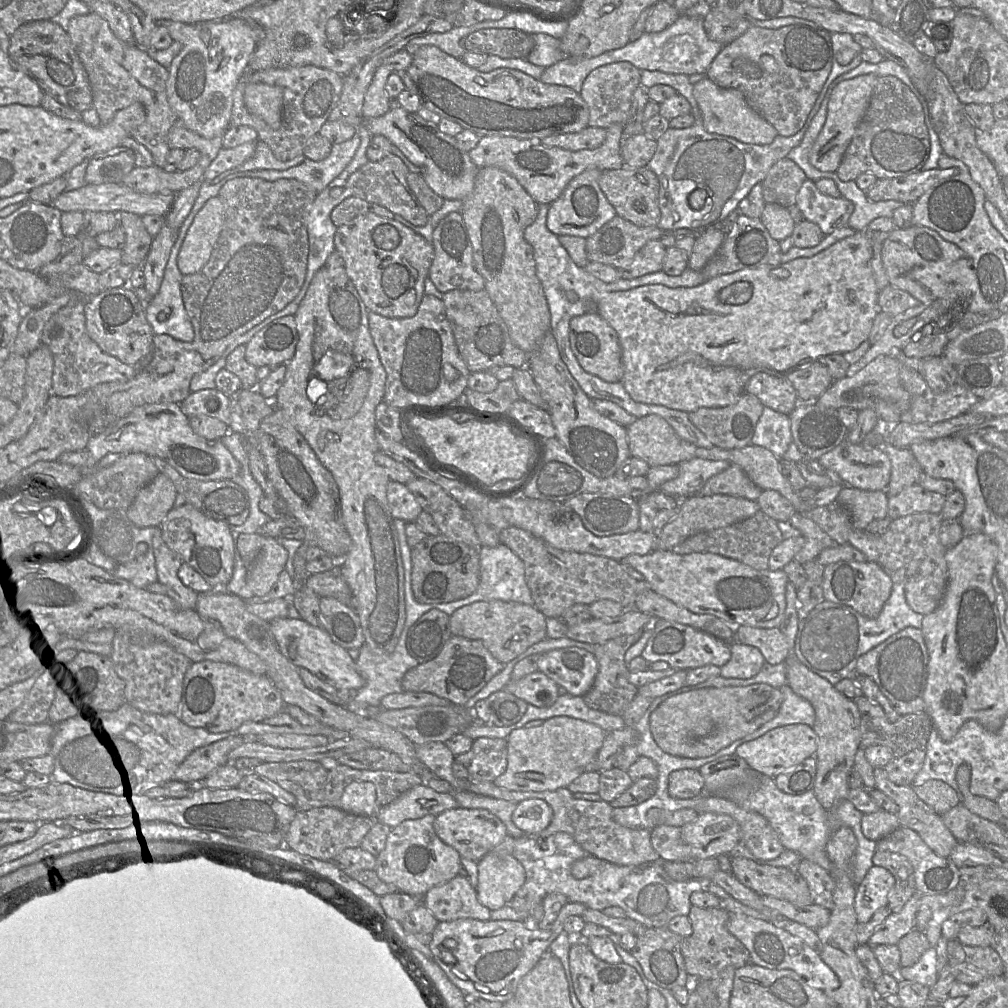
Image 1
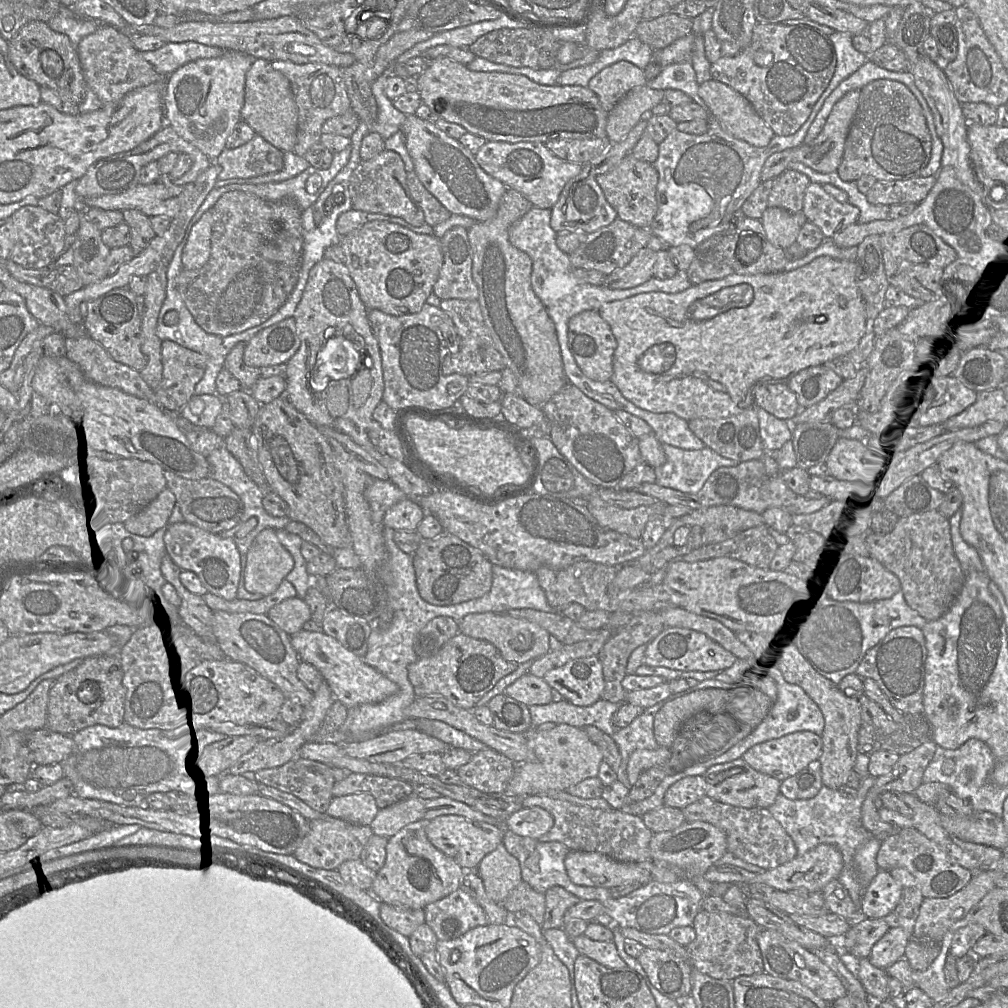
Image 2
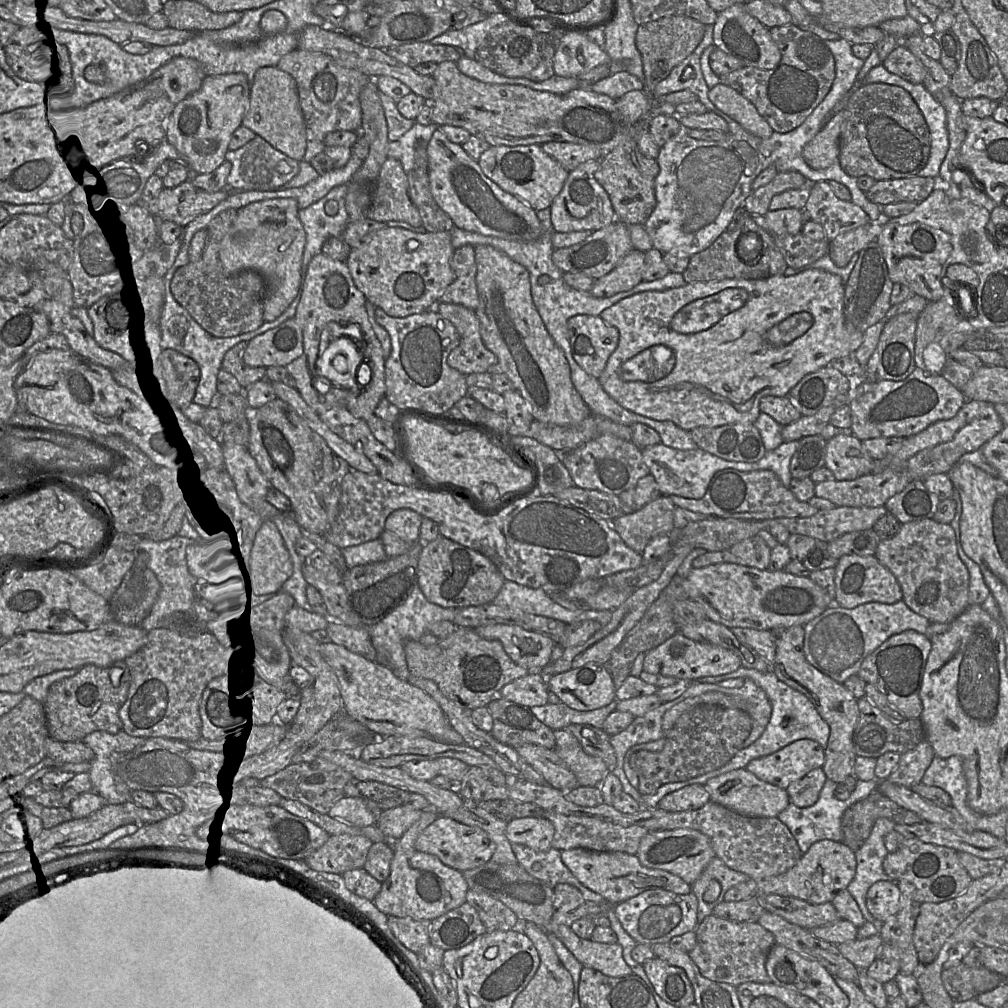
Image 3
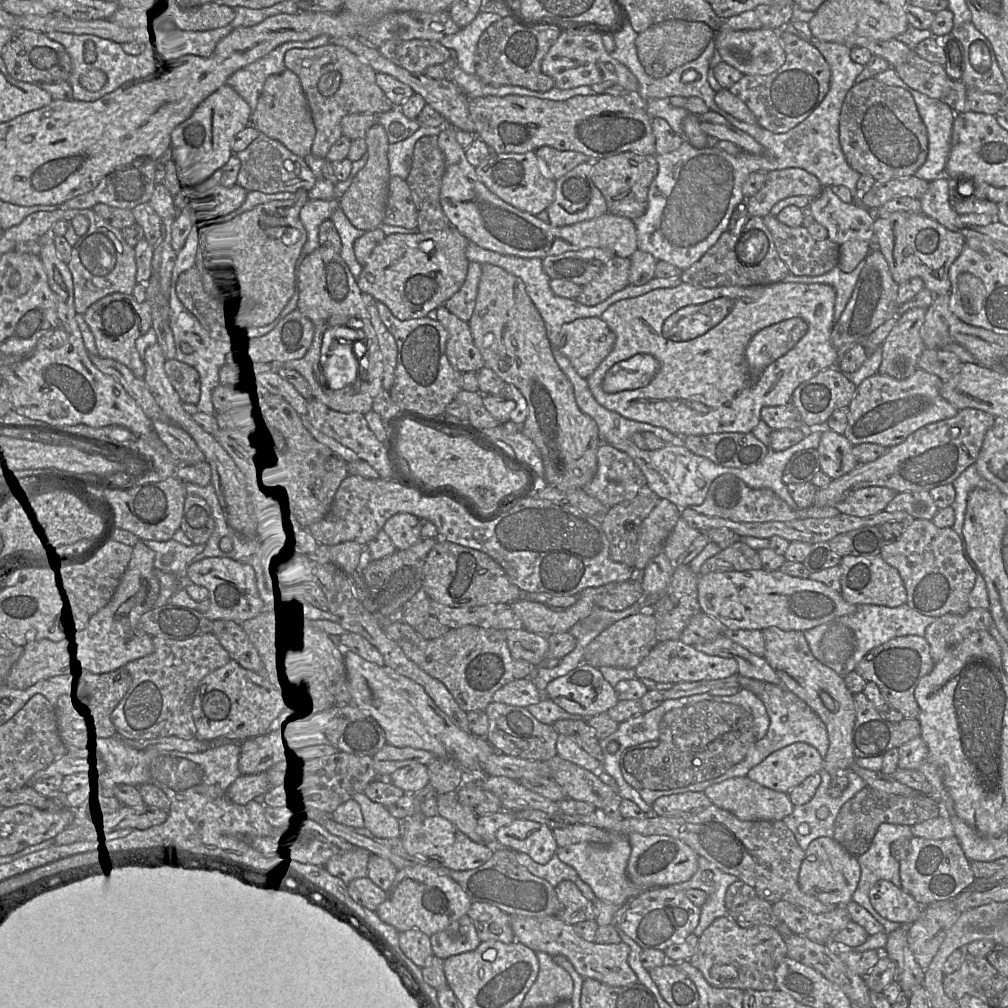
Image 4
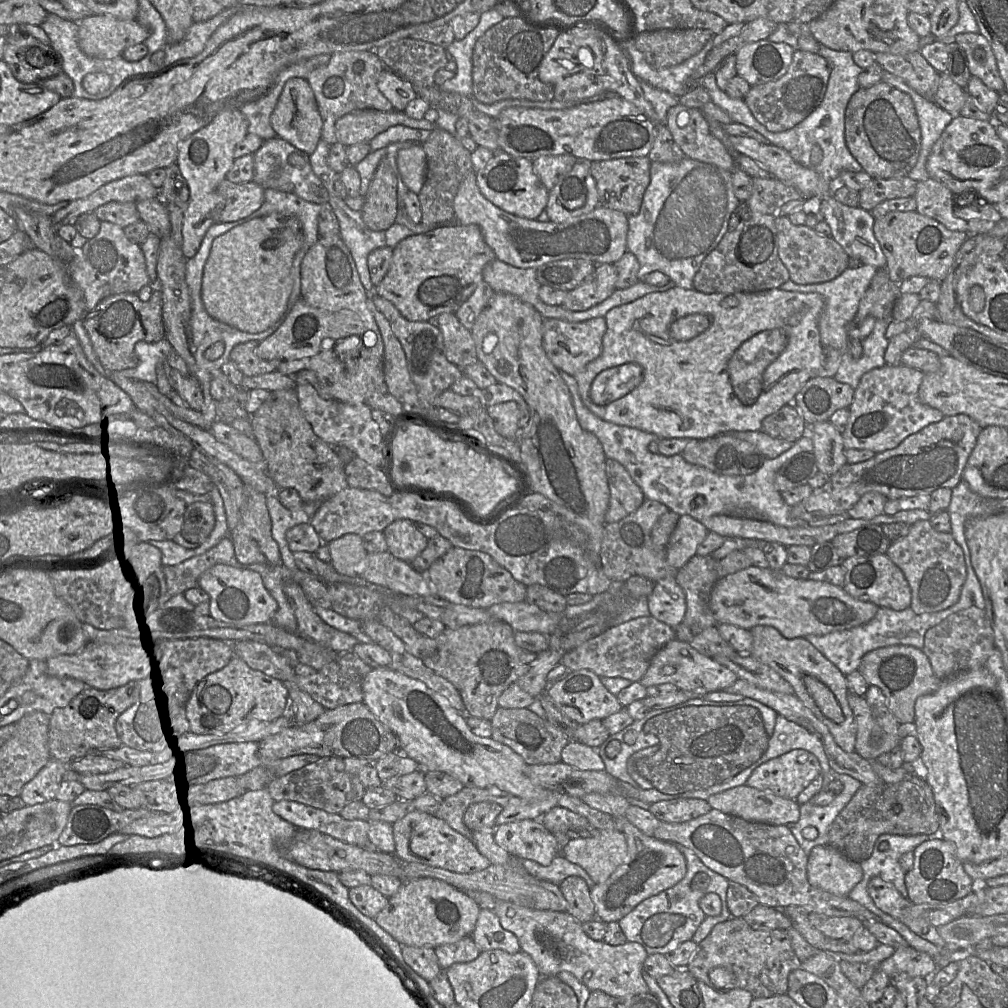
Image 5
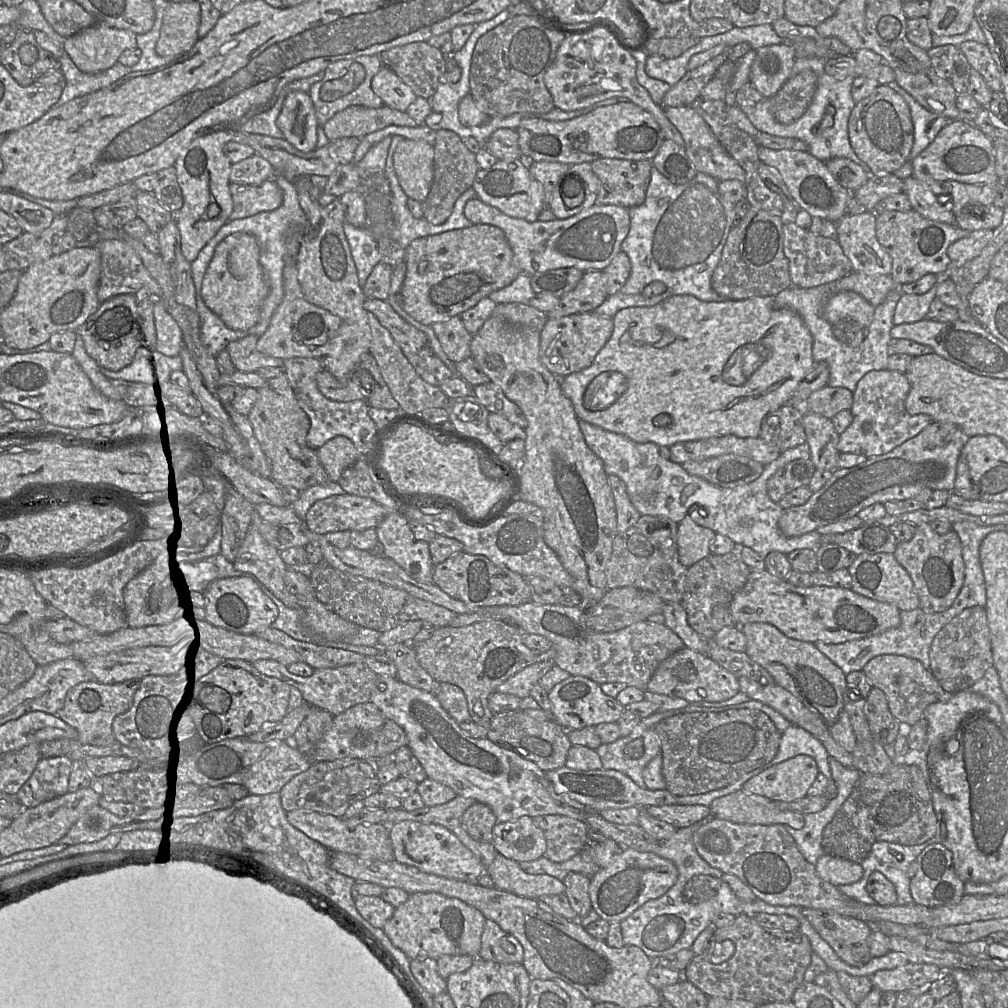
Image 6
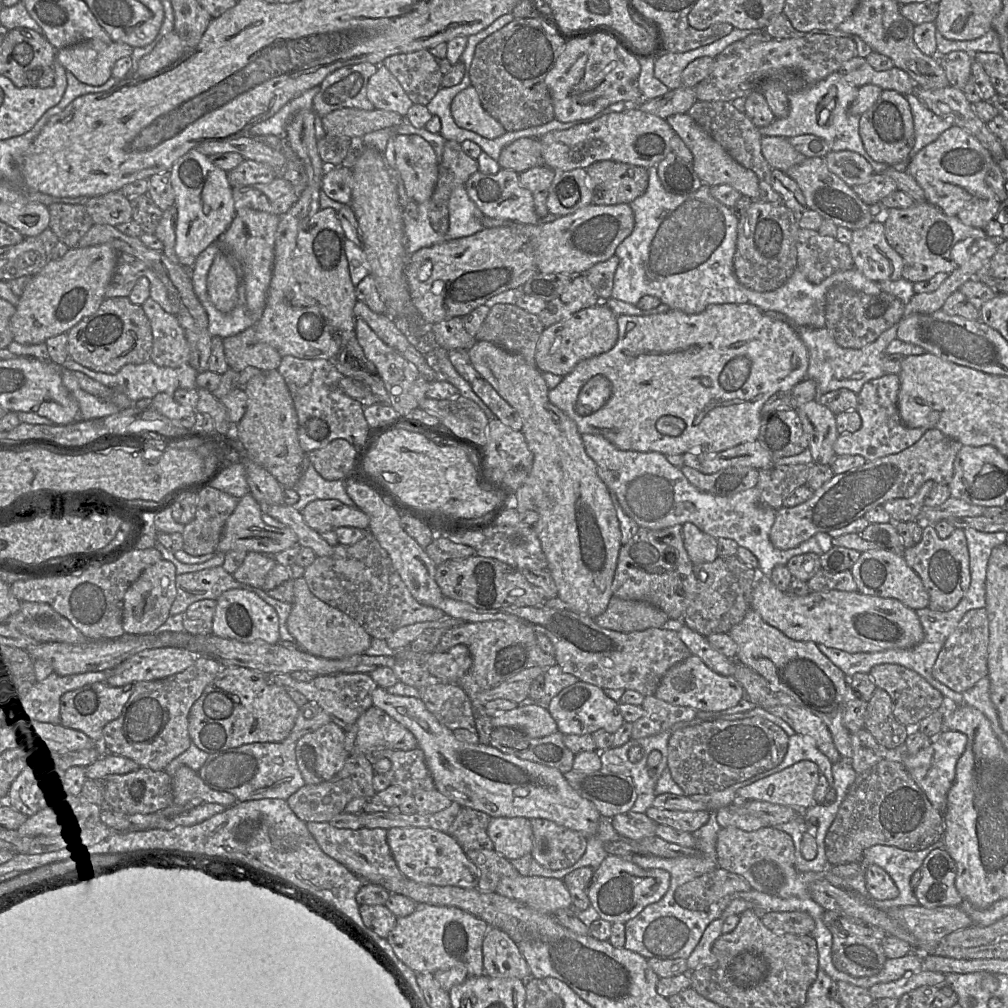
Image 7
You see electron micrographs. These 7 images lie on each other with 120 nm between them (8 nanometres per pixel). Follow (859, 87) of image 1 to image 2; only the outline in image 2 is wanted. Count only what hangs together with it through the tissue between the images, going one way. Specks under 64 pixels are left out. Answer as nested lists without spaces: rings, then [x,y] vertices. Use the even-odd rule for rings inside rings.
[[[860,90],[847,92],[835,103],[826,123],[819,135],[810,143],[802,143],[800,146],[776,152],[770,155],[761,171],[761,181],[774,179],[784,170],[788,169],[790,163],[801,162],[820,173],[837,171],[844,154],[845,141],[858,108]]]

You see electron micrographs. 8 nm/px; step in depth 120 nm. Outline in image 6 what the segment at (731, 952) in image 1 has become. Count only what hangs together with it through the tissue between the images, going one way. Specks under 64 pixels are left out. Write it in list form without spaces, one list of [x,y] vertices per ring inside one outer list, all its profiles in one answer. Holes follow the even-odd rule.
[[[740,914],[729,925],[716,928],[703,951],[687,965],[683,976],[708,997],[742,999],[757,1005],[790,1002],[796,989],[805,981],[812,954],[811,942],[801,932],[766,929],[757,923],[753,915]],[[724,940],[734,943],[734,954],[723,963],[713,964],[714,947]]]

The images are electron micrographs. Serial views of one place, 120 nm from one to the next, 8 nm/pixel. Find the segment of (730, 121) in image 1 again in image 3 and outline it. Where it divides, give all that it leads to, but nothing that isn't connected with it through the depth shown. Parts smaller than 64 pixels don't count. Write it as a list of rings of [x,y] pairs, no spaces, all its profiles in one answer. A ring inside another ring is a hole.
[[[719,83],[709,89],[708,97],[718,109],[749,133],[760,138],[769,138],[774,132],[756,107],[732,87]]]

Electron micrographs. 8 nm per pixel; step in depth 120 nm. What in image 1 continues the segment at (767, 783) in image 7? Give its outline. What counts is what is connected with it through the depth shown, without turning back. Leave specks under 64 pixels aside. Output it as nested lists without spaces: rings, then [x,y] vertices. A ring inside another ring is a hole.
[[[791,724],[774,728],[764,735],[738,746],[736,754],[759,775],[775,778],[814,756],[818,747],[814,729],[806,724]]]

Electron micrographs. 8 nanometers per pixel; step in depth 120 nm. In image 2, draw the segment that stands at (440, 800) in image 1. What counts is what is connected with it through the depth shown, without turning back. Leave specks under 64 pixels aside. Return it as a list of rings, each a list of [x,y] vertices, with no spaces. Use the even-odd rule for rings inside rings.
[[[413,793],[391,806],[379,809],[370,827],[374,834],[390,838],[410,823],[420,819],[432,820],[442,815],[459,815],[472,821],[502,824],[461,801],[445,796],[422,799]]]

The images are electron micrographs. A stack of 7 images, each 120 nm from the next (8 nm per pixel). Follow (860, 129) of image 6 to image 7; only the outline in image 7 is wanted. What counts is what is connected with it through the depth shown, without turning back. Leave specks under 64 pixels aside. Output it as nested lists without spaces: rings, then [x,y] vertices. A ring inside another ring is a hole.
[[[883,90],[875,103],[859,116],[858,130],[863,147],[868,156],[876,162],[890,166],[910,159],[914,129],[906,96],[894,90]]]

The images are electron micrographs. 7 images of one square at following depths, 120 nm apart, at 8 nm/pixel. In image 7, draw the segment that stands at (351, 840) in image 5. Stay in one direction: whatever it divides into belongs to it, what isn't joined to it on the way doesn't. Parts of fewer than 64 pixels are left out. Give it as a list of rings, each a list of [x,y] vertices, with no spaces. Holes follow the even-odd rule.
[[[307,822],[307,828],[326,854],[346,866],[364,881],[383,886],[387,879],[405,877],[396,864],[387,843],[388,830],[366,827],[343,829],[334,827],[329,822]]]

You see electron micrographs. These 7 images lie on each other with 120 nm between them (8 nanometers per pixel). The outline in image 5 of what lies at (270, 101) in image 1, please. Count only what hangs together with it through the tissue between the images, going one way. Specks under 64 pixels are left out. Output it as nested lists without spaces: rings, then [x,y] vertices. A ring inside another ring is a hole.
[[[294,77],[287,80],[270,115],[270,125],[279,138],[307,155],[315,150],[321,137],[322,119],[313,91],[306,79]]]

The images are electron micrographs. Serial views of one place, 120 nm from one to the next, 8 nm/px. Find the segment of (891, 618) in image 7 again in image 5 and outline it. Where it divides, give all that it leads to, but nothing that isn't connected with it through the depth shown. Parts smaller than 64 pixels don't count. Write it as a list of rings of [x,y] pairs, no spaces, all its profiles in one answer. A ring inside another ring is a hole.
[[[757,566],[720,578],[711,591],[709,606],[718,624],[748,630],[769,625],[788,639],[854,628],[868,623],[879,609],[877,605],[857,600],[843,588],[828,582],[795,579],[782,571]]]

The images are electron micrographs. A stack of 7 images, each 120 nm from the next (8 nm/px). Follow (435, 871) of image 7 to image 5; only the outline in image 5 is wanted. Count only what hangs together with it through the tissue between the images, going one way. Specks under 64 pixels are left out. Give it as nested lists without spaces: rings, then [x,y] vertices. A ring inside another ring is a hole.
[[[409,809],[404,817],[392,824],[392,827],[396,845],[394,855],[399,861],[421,863],[457,873],[474,873],[491,865],[470,838],[452,829],[444,820],[427,812]]]

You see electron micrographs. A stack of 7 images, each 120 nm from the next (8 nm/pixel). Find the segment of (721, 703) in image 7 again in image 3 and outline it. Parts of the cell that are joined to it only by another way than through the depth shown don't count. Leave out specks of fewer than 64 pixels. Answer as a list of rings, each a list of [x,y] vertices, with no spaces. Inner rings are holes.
[[[679,631],[662,644],[649,650],[643,661],[643,671],[674,677],[677,680],[696,680],[708,676],[720,676],[741,667],[739,657],[721,646],[701,643],[685,637]]]

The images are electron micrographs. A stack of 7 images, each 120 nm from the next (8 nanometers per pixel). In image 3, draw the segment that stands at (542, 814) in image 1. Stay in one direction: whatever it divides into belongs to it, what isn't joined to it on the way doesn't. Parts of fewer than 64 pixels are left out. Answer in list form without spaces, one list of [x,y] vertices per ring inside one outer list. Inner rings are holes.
[[[524,817],[509,821],[505,830],[511,844],[522,844],[536,851],[550,849],[554,826],[545,817]]]

